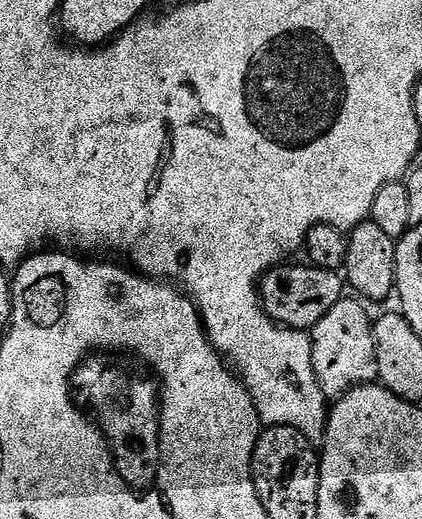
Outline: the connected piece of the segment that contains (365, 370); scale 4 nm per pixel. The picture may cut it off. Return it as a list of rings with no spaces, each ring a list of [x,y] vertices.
[[[350,295],[343,296],[342,301],[336,303],[336,307],[332,307],[332,311],[328,311],[328,315],[324,315],[324,319],[320,319],[320,323],[309,330],[312,367],[316,371],[318,386],[327,399],[337,399],[357,385],[378,381],[374,321],[365,307],[361,300]]]

